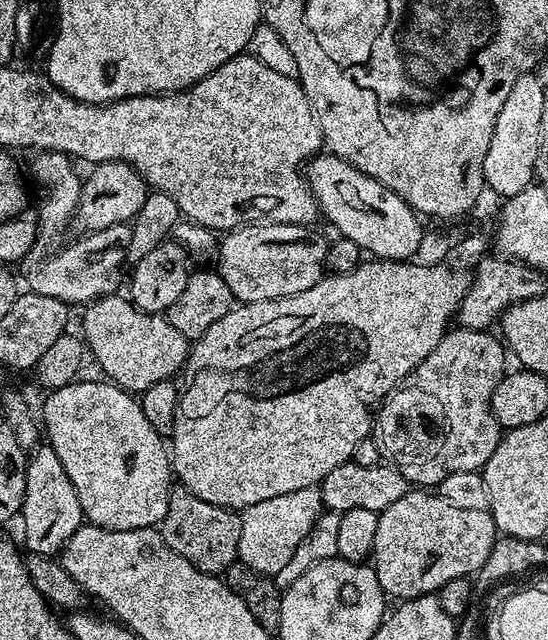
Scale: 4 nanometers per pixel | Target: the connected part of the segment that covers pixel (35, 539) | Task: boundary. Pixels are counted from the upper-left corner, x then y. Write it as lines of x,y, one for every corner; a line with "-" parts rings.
40,445
30,452
25,469
25,497
23,498
23,509
21,520
23,519
23,543
32,555
45,555
55,557
63,550
63,546
77,533
77,529
84,526
85,520
81,501
77,501
77,489
73,489
73,481
69,481
69,473
65,473
65,468
61,466
61,460
57,458
57,453
53,453
50,445

